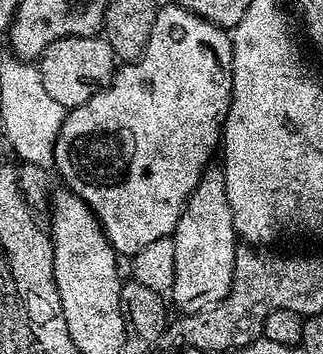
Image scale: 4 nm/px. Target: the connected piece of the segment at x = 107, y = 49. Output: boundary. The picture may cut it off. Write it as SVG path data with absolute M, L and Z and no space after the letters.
M106 36L94 37L66 37L54 41L38 58L37 68L41 75L41 83L57 103L61 103L64 110L75 109L85 103L93 94L99 92L115 76L117 58L115 49L107 41Z

